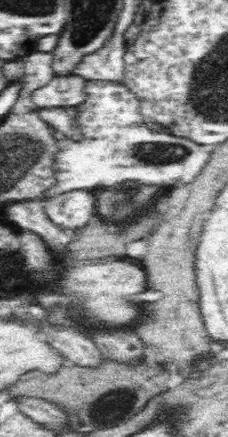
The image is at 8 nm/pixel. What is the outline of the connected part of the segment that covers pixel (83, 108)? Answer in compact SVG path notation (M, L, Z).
M86 81L86 103L80 105L78 123L84 133L82 143L72 143L66 135L58 135L54 131L58 145L58 153L54 155L56 183L42 193L42 201L70 191L94 191L124 181L172 189L176 185L196 181L204 173L204 167L212 161L212 147L148 131L142 123L140 103L126 85Z

